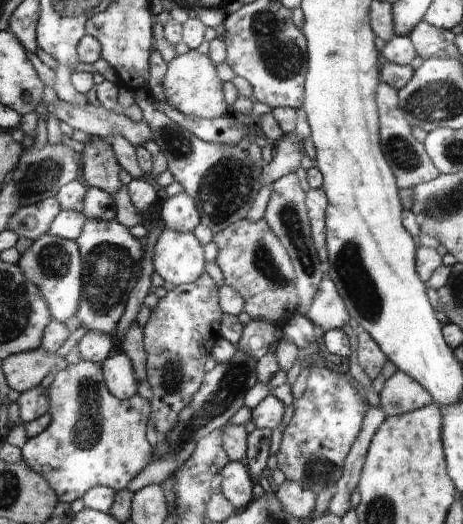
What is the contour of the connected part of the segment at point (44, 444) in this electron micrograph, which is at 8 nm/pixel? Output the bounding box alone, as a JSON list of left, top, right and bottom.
[21,361,153,504]

